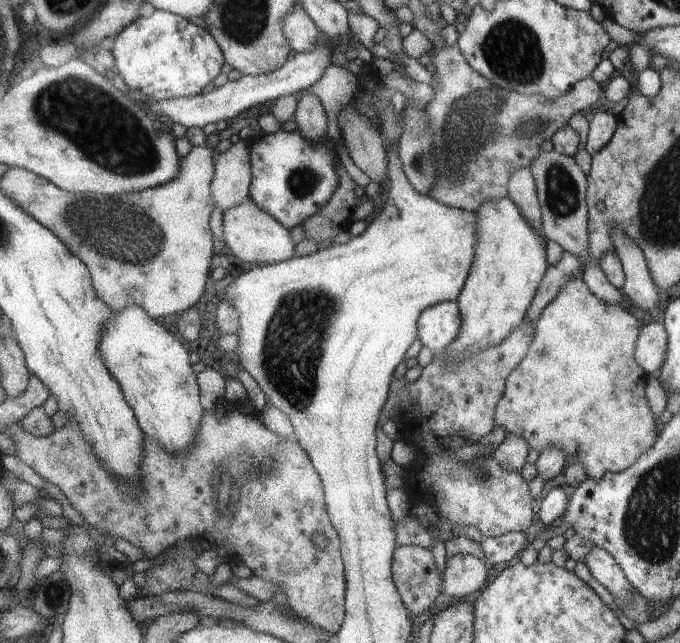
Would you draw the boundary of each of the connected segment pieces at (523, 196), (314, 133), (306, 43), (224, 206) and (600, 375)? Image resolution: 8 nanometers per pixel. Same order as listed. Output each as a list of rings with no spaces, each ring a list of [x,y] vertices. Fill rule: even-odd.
[[[515,168],[509,180],[509,200],[514,201],[525,217],[527,224],[543,237],[540,222],[540,208],[535,192],[535,181],[528,168]]]
[[[303,92],[301,99],[298,101],[295,120],[299,132],[311,142],[323,140],[327,136],[327,114],[321,104],[317,94],[313,92]]]
[[[300,2],[289,16],[283,18],[283,32],[296,54],[315,52],[322,41],[319,25],[315,24],[315,20],[307,14],[307,9]]]
[[[239,141],[218,156],[211,192],[223,214],[250,200],[253,183],[251,145],[251,141]]]
[[[581,277],[567,280],[555,298],[542,308],[529,351],[510,372],[506,395],[499,401],[495,414],[495,428],[502,428],[505,437],[519,436],[527,444],[527,450],[539,453],[543,448],[561,450],[565,456],[563,466],[581,463],[589,480],[598,481],[606,472],[629,468],[653,446],[656,432],[645,398],[646,376],[633,358],[639,328],[638,320],[618,304],[605,304],[595,298]]]

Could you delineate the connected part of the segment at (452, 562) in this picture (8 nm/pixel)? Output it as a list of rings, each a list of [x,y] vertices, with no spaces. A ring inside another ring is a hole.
[[[457,554],[453,558],[446,557],[446,567],[444,571],[444,592],[457,600],[471,598],[479,593],[483,586],[487,584],[489,578],[488,562],[479,560],[475,555]]]

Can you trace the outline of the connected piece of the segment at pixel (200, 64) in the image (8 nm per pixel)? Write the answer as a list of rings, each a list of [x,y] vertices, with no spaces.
[[[155,10],[149,17],[139,17],[108,45],[124,82],[153,100],[197,96],[225,67],[222,48],[207,29],[164,10]]]

